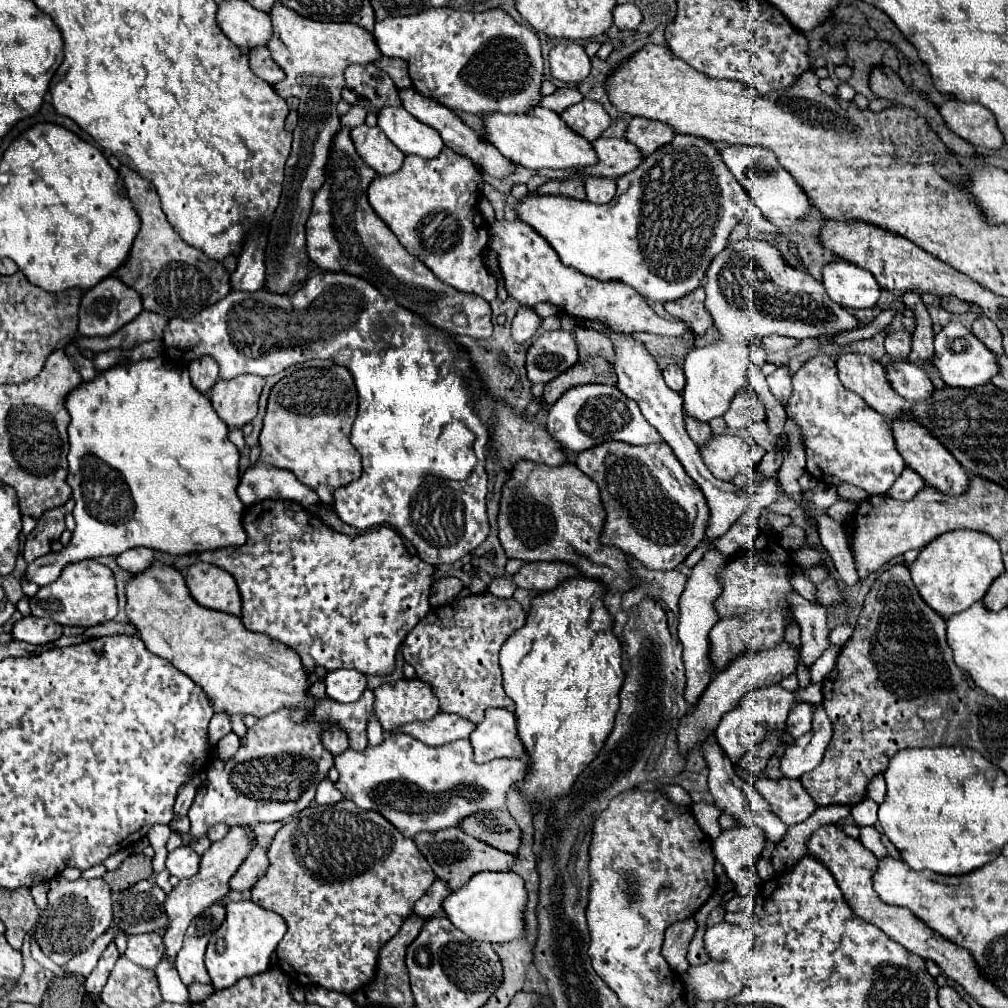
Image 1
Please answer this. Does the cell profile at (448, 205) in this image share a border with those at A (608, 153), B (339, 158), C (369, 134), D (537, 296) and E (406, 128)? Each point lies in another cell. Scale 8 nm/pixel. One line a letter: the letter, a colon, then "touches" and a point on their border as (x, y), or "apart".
A: apart
B: touches (384, 221)
C: touches (396, 171)
D: touches (489, 236)
E: touches (424, 157)

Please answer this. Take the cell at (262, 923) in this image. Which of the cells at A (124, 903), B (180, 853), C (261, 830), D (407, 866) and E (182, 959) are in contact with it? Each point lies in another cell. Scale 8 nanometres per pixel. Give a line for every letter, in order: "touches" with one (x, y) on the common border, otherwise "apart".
A: apart
B: apart
C: apart
D: touches (275, 913)
E: touches (207, 944)

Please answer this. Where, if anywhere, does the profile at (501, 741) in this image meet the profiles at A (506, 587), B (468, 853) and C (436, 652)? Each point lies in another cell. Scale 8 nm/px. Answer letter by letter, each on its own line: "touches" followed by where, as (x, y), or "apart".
A: apart
B: apart
C: touches (494, 707)

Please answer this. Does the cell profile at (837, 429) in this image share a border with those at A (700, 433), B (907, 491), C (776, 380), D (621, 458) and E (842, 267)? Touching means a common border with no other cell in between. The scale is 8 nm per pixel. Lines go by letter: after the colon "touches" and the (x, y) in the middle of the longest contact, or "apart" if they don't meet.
A: apart
B: touches (896, 479)
C: touches (792, 391)
D: apart
E: apart

